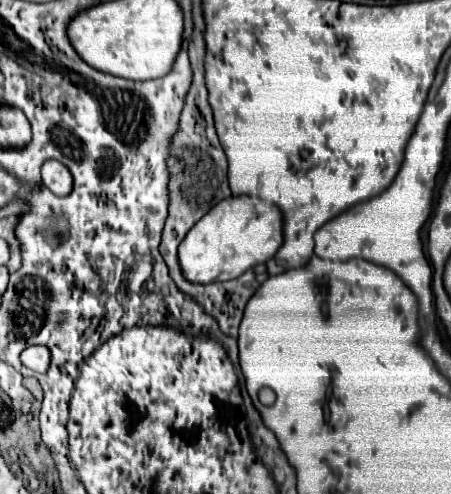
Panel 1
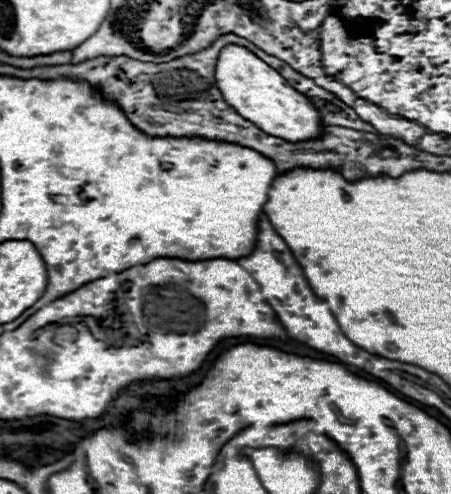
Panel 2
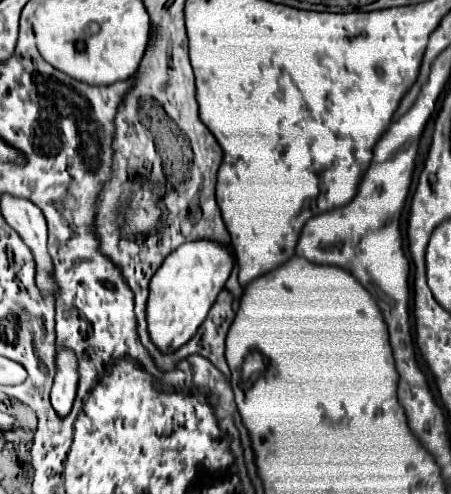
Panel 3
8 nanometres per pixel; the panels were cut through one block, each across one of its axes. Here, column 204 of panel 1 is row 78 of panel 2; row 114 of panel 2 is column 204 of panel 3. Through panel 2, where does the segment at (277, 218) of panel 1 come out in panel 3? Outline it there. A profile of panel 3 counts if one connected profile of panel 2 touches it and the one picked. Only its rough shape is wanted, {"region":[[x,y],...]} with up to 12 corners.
{"region":[[200,240],[150,280],[146,322],[170,354],[204,322],[234,256]]}

